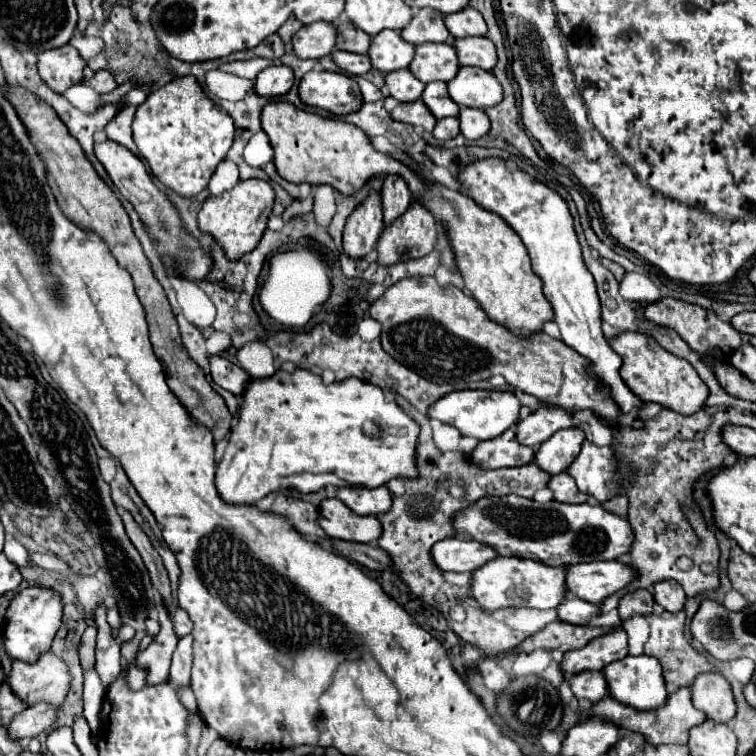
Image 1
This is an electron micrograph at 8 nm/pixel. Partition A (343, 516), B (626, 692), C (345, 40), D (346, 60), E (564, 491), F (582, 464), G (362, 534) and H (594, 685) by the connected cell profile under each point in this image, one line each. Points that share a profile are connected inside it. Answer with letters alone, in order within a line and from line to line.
A G
B
C
D
E
F
H

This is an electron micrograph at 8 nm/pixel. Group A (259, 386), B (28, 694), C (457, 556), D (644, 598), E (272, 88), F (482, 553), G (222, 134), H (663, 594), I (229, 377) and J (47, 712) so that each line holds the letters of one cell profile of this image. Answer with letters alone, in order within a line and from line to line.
A
B
C F
D
E
G
H
I
J

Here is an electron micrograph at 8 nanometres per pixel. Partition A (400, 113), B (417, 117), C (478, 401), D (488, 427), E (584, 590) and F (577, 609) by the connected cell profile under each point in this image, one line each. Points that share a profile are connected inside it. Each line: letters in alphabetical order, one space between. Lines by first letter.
A B
C D
E
F

